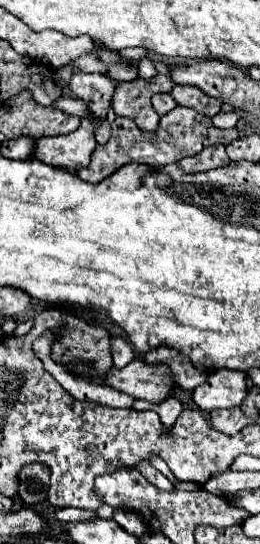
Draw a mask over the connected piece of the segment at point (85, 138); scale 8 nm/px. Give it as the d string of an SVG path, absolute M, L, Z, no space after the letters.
M83 118L81 126L67 136L53 136L53 138L37 138L35 152L31 158L37 158L45 164L59 166L59 168L87 168L91 152L95 148L93 124L89 118Z

